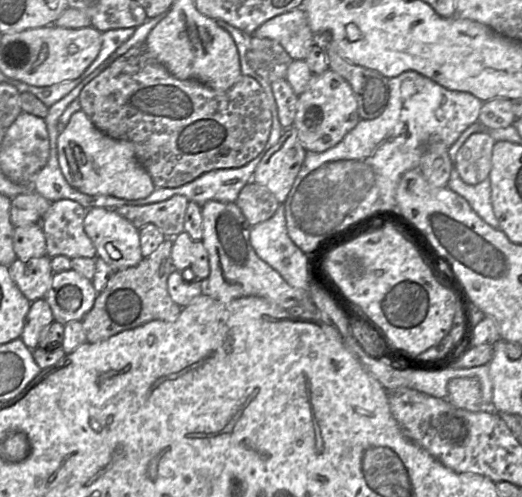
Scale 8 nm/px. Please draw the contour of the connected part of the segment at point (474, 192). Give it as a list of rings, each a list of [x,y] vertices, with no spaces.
[[[453,167],[447,187],[465,198],[472,209],[491,227],[499,229],[491,202],[491,181],[486,178],[479,184],[465,183],[458,171]]]

